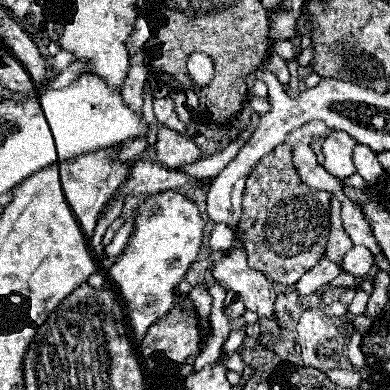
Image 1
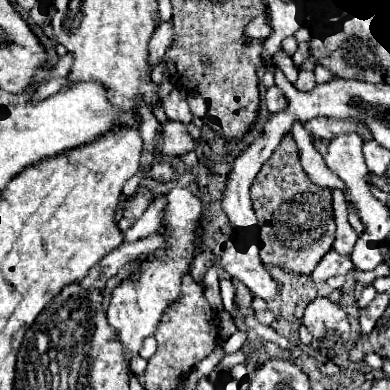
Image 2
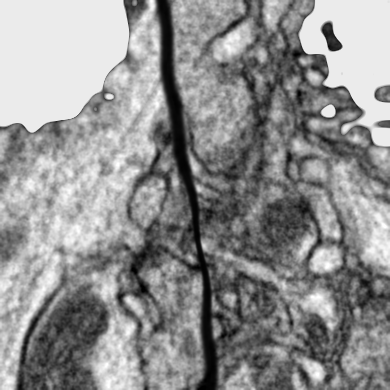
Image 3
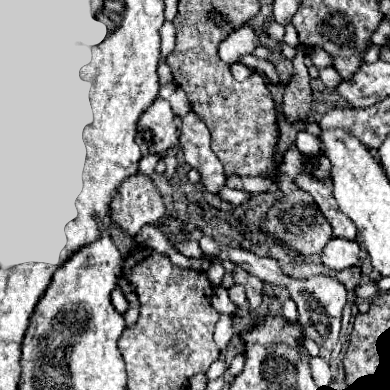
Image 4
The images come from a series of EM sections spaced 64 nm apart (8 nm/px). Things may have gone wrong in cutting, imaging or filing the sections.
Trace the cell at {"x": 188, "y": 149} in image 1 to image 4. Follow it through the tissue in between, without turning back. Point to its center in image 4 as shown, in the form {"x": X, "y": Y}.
{"x": 157, "y": 132}

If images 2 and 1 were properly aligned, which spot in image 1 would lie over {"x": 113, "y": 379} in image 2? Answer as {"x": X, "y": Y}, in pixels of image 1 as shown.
{"x": 129, "y": 371}

